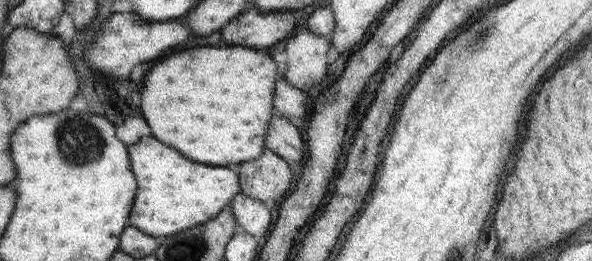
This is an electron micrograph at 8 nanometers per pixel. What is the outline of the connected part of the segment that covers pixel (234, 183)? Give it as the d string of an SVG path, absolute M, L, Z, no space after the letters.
M144 135L127 147L130 168L137 181L130 223L146 235L166 237L213 220L236 194L241 193L240 177L228 167L195 163L154 137Z

